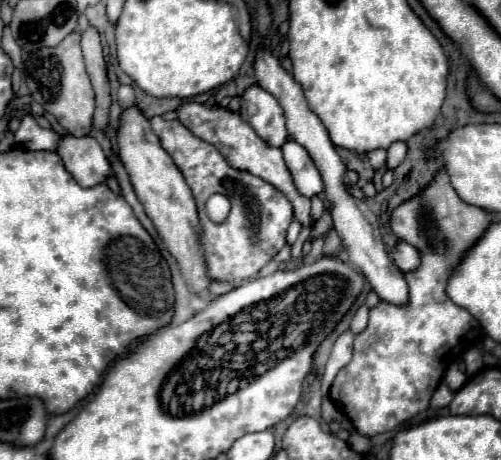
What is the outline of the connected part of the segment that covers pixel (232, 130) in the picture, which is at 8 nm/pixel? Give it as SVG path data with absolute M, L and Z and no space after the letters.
M187 102L187 104L181 104L177 110L177 120L187 128L191 130L197 138L213 144L227 160L227 164L231 164L233 168L237 170L247 170L263 180L267 180L269 184L273 184L275 188L279 188L293 204L295 208L295 218L307 226L311 224L311 216L309 216L309 208L311 208L311 202L301 196L297 190L295 190L295 184L291 180L291 174L283 162L283 154L279 148L271 148L267 146L257 134L255 130L243 120L243 116L239 112L231 112L227 108L221 108L221 106L205 106L205 104L199 104L199 102Z

